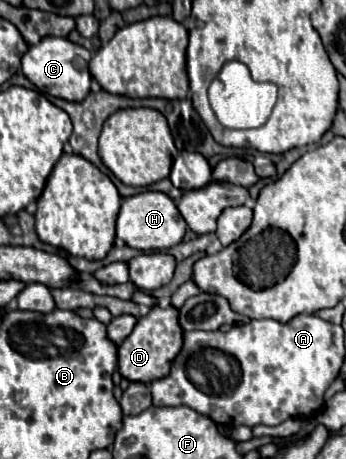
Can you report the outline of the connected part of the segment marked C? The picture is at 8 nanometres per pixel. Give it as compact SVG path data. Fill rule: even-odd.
M47 37L43 39L43 43L31 45L27 49L27 53L21 59L21 71L39 91L51 97L79 103L89 95L89 85L91 85L91 75L87 69L89 59L91 53L85 47L75 45L63 37Z

